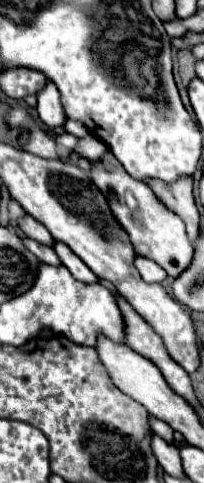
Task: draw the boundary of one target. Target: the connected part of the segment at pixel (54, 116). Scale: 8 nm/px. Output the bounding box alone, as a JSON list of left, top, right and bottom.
[36,82,66,128]

